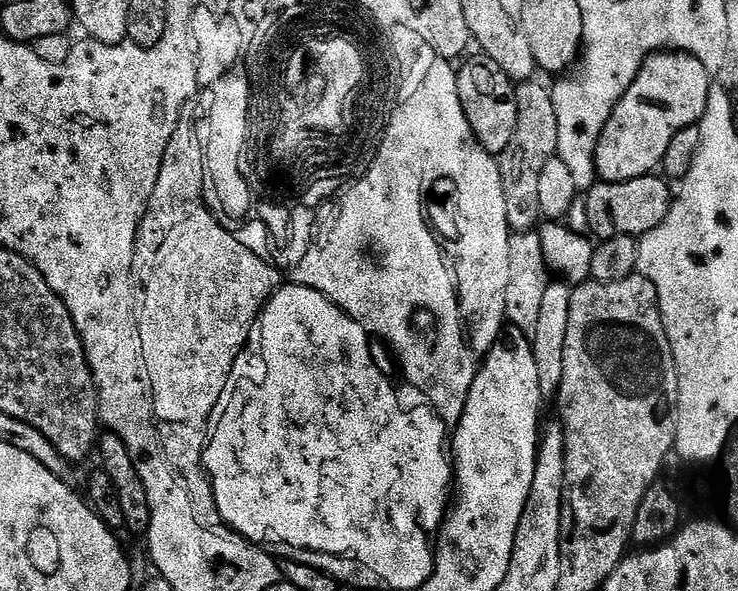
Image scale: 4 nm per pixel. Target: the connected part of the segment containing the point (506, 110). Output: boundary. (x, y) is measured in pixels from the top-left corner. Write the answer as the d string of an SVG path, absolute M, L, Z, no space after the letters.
M487 54L469 55L464 65L459 65L456 81L458 94L464 107L466 118L470 122L472 132L487 152L499 154L510 146L510 138L514 138L514 130L518 126L518 102L516 101L516 84L511 76L507 76Z

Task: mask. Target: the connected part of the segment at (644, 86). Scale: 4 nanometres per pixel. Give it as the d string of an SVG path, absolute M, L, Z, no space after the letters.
M675 50L652 53L630 90L626 90L614 106L602 130L602 138L598 138L597 177L613 184L653 175L661 167L674 136L684 127L699 125L706 110L709 87L710 73L698 58Z

